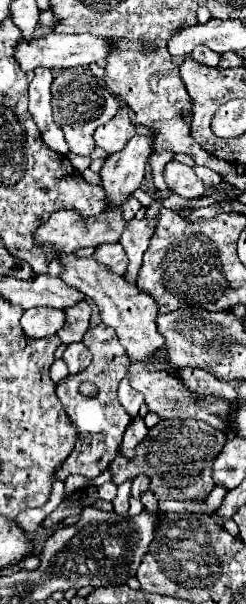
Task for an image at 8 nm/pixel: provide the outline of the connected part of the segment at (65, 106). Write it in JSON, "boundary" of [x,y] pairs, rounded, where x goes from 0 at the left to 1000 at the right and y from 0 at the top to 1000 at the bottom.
{"boundary":[[[240,123],[215,132],[207,142],[215,152],[215,195],[232,209],[264,219],[264,232],[280,238],[280,252],[313,258],[362,258],[378,252],[378,219],[443,202],[459,189],[484,182],[484,166],[402,142],[402,136],[378,126],[354,123]]]}

